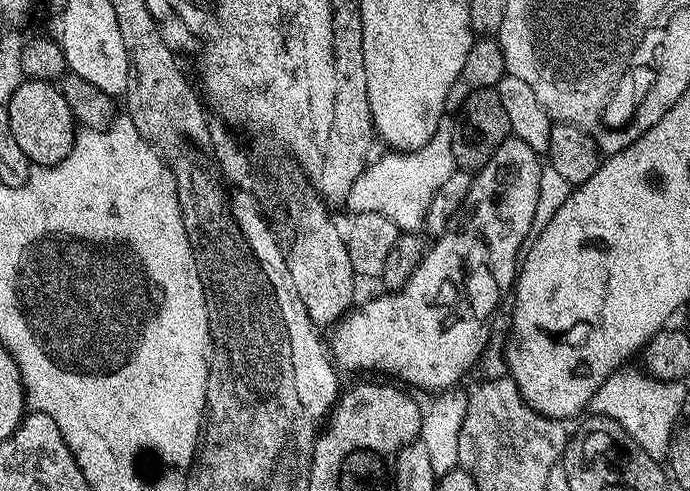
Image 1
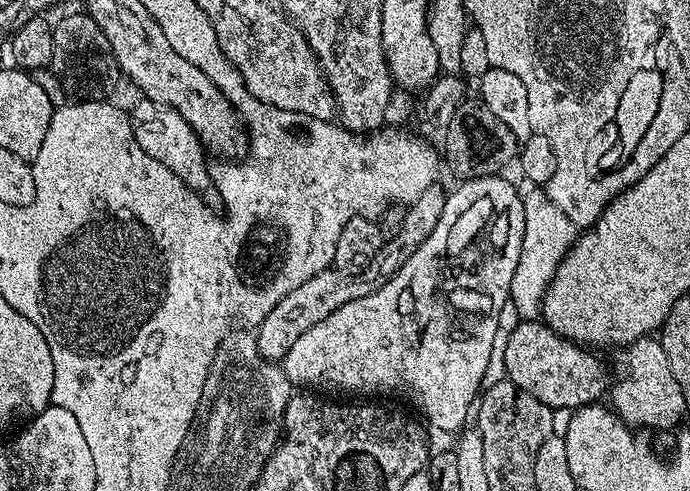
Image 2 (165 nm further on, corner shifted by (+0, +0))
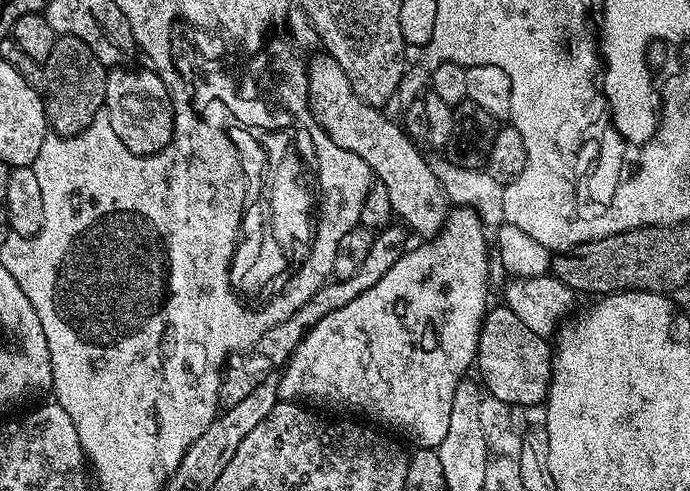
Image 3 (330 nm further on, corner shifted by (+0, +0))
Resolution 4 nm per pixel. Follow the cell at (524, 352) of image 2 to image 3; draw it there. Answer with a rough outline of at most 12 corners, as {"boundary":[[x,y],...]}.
{"boundary":[[507,306],[484,313],[474,364],[487,395],[548,399],[554,348]]}

